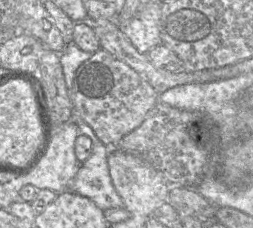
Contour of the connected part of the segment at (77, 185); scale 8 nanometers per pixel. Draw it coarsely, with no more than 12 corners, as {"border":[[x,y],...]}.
{"border":[[75,112],[70,122],[91,139],[69,190],[102,211],[124,208],[109,173],[110,149]]}

